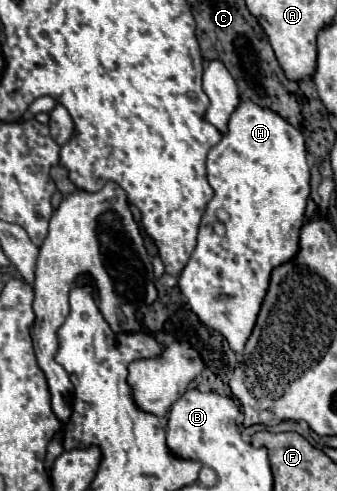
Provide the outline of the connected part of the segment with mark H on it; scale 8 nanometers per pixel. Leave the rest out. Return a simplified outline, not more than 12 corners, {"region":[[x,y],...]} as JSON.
{"region":[[238,103],[178,287],[236,355],[298,253],[302,133]]}

